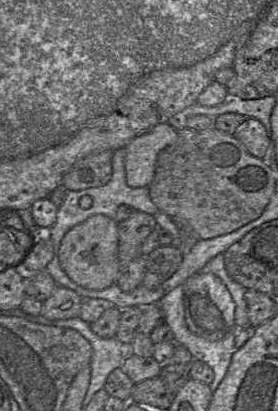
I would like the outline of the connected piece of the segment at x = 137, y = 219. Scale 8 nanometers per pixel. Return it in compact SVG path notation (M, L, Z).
M138 210L118 223L118 258L121 267L141 255L142 243L155 227L154 216Z

